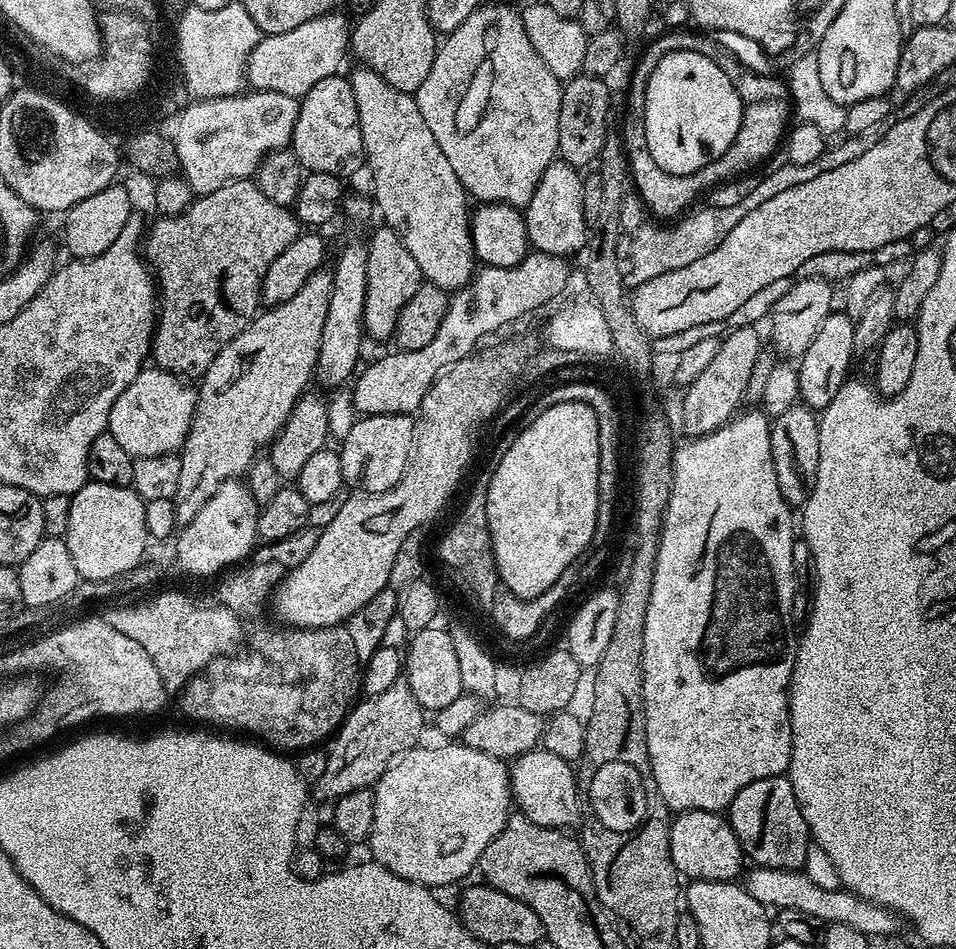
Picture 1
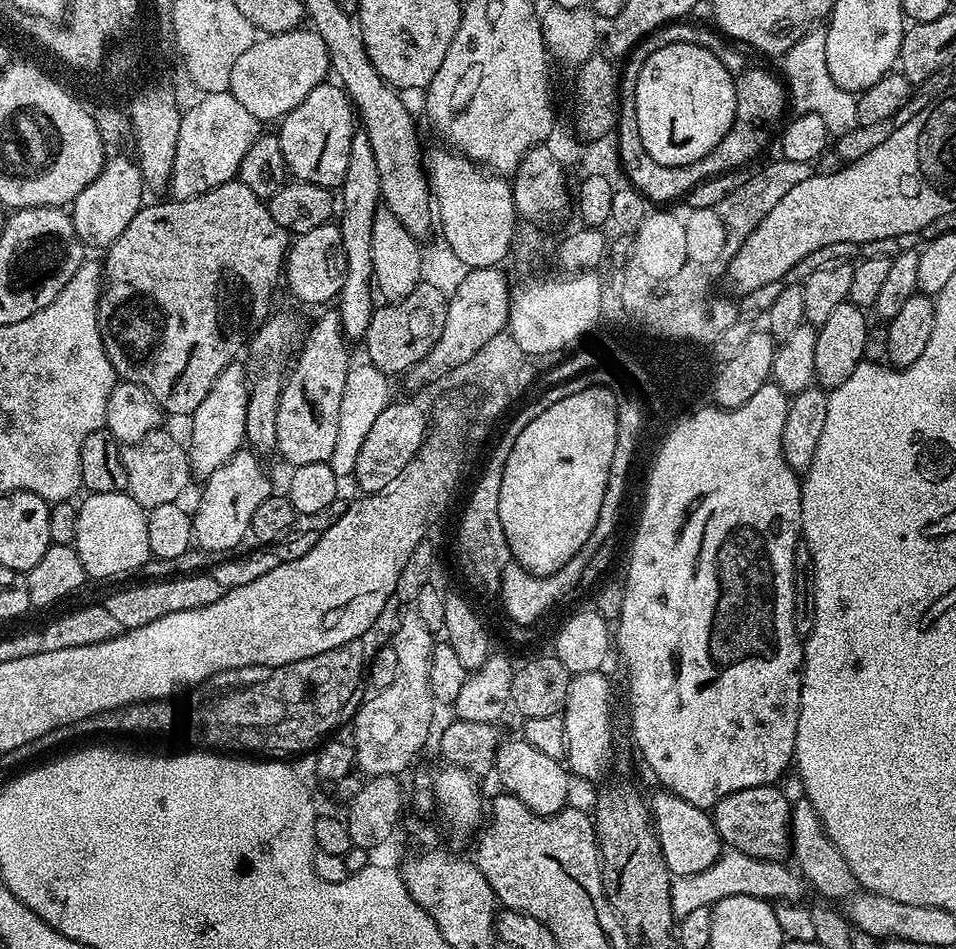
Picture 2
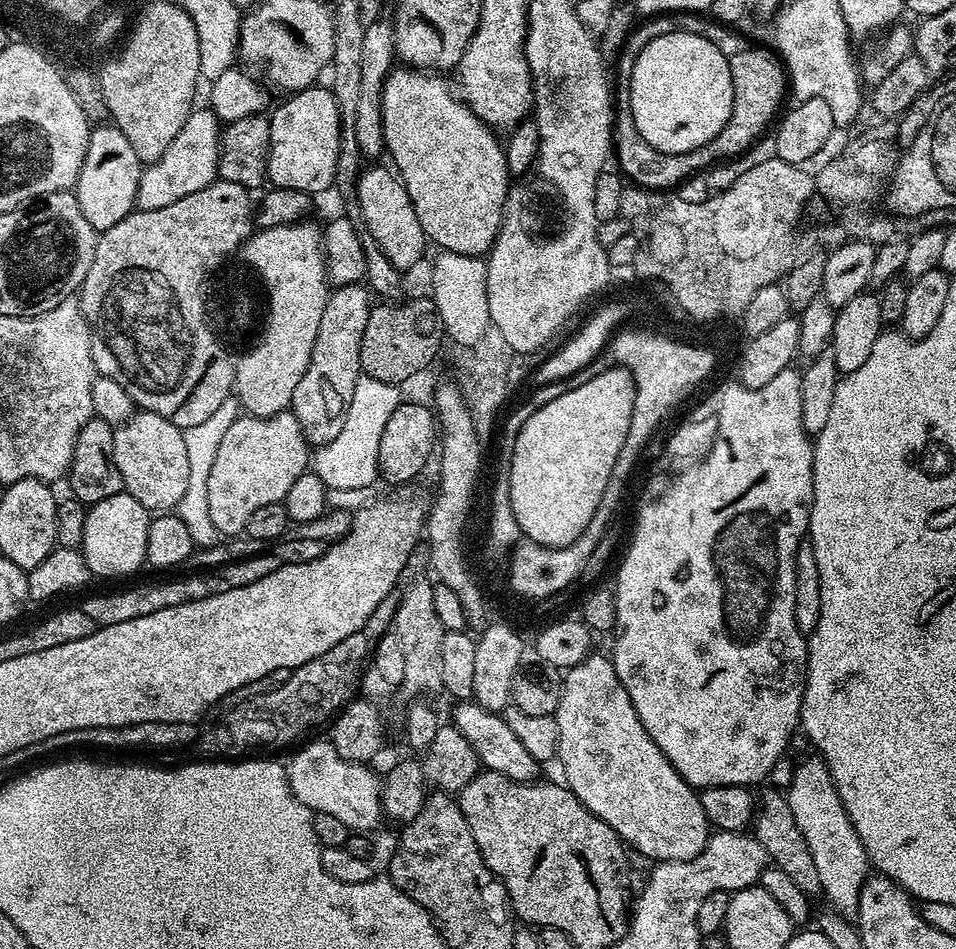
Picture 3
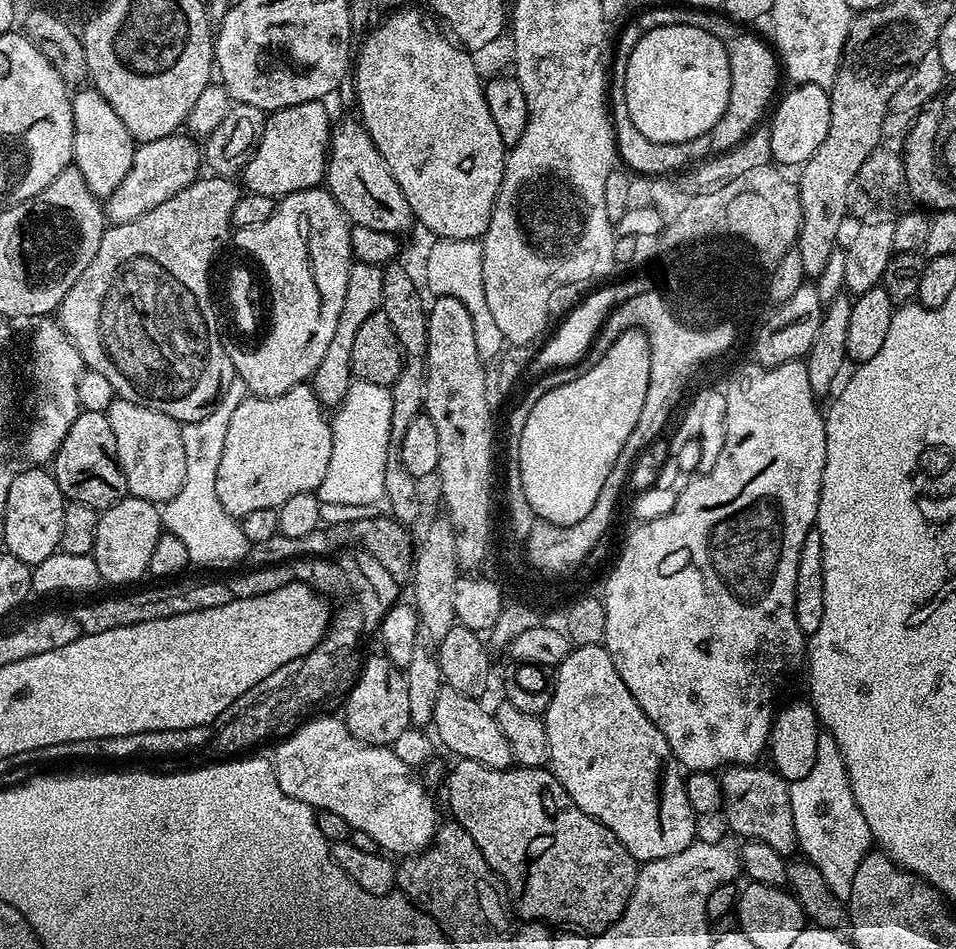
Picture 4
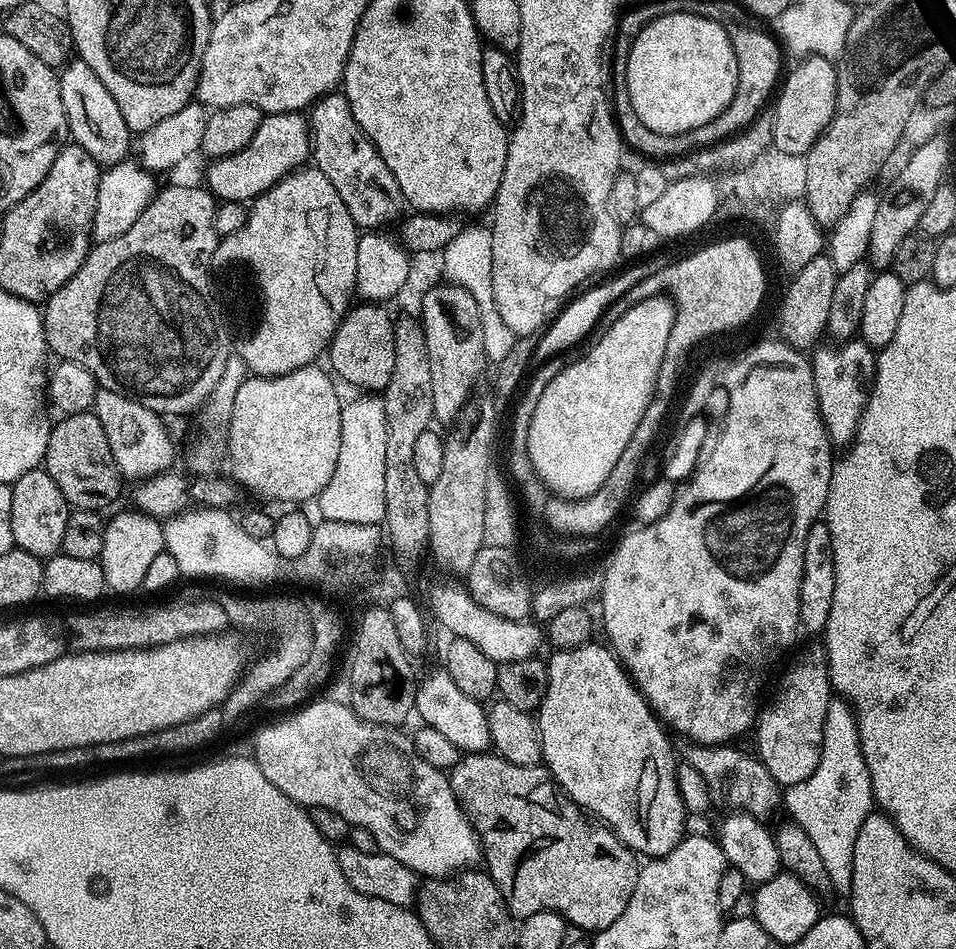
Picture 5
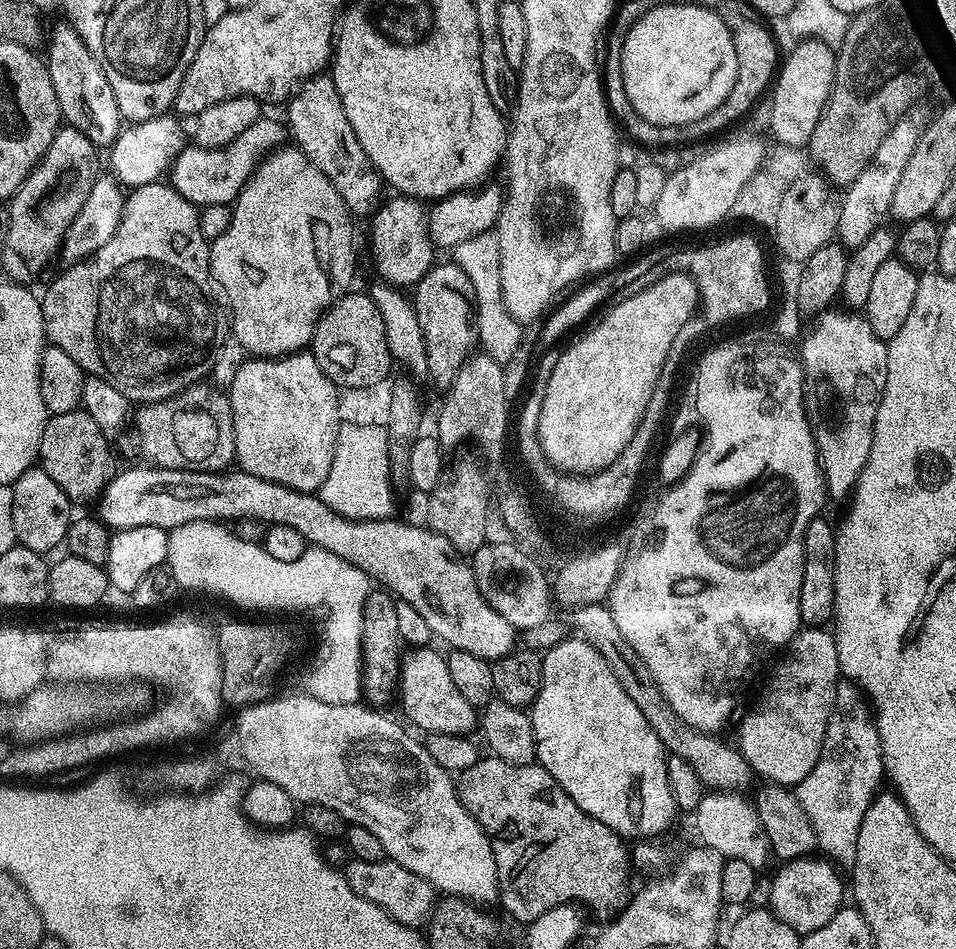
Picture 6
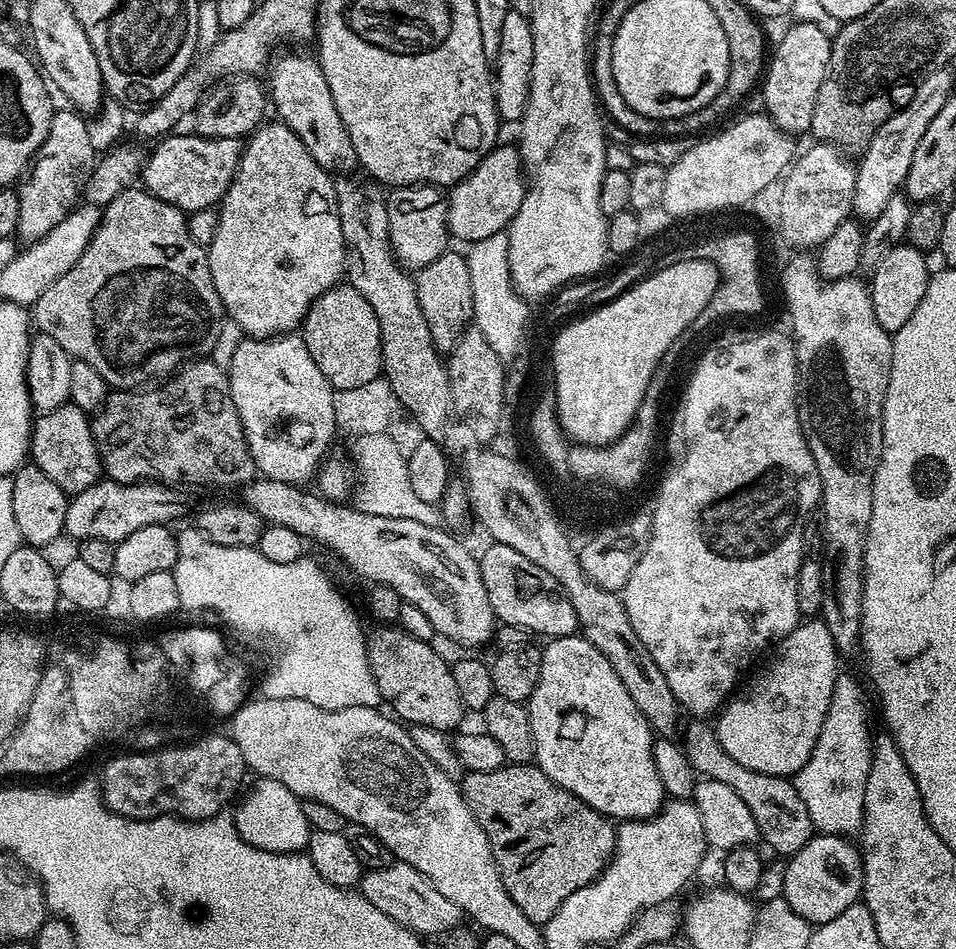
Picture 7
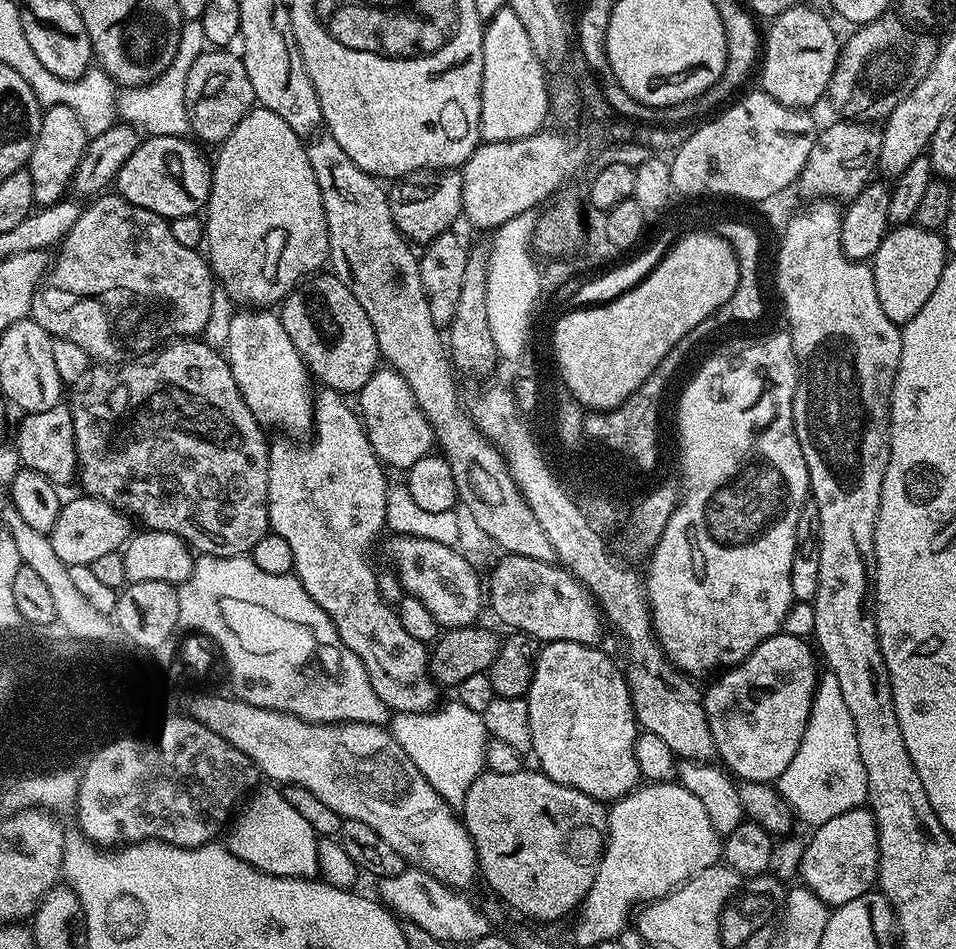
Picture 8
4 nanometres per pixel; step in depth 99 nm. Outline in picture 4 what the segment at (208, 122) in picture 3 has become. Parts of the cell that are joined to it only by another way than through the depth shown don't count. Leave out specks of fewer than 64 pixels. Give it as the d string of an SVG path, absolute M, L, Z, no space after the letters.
M180 135L158 138L137 147L126 178L122 178L118 190L111 192L103 201L102 207L109 225L125 224L146 215L198 179L202 172L201 145L195 144L191 135Z

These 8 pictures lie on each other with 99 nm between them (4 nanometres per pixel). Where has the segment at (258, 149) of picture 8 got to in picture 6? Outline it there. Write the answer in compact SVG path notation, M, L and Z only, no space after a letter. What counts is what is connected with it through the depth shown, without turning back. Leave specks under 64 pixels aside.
M295 146L285 147L283 150L277 150L266 159L262 160L260 164L257 165L255 172L253 172L252 177L246 182L246 186L241 190L241 192L236 196L234 203L232 204L232 217L230 218L230 227L225 230L222 234L222 238L211 241L210 247L208 249L208 262L210 265L210 275L217 285L220 284L224 287L223 299L226 301L228 299L228 304L232 307L232 316L230 312L230 332L231 335L237 340L242 347L244 347L245 353L251 354L256 358L279 358L281 356L290 356L293 352L299 352L301 350L307 349L312 342L312 335L316 330L316 324L319 323L321 316L332 307L334 301L337 299L338 294L344 294L353 287L352 279L356 276L356 244L352 241L352 223L354 223L353 217L350 215L348 207L342 202L342 198L338 194L338 190L334 190L334 186L330 182L330 178L326 178L326 174L322 174L322 170L318 170L318 166L314 166L314 162L310 162L310 158L306 158L304 153L300 151L299 148Z

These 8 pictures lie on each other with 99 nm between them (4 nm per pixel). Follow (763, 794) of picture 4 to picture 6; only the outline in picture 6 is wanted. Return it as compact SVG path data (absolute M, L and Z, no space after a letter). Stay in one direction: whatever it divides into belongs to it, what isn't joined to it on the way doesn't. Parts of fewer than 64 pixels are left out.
M591 604L575 609L571 616L571 625L576 626L575 635L585 640L590 646L594 646L594 650L598 650L598 654L602 654L602 658L608 660L608 665L614 670L618 682L622 682L622 690L630 694L634 706L638 706L646 722L650 722L650 730L658 734L665 753L690 762L690 767L694 769L694 774L698 774L705 789L712 792L743 793L745 791L743 788L754 780L754 773L747 758L742 755L739 747L732 745L731 748L726 741L719 740L721 738L719 735L697 732L695 728L682 722L682 718L678 718L674 710L670 710L670 706L662 698L662 690L658 690L658 682L654 682L650 670L646 670L644 663L636 656L634 646L630 646L626 638L622 638L611 610L604 604Z

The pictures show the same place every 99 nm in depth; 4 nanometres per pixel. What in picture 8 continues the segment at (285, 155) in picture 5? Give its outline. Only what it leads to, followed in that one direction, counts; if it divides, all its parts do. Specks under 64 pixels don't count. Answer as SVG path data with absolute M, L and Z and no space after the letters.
M148 136L141 139L134 154L130 154L122 170L118 170L115 191L126 202L163 216L169 222L197 215L208 202L212 164L209 157L207 160L195 146L191 139L184 136Z

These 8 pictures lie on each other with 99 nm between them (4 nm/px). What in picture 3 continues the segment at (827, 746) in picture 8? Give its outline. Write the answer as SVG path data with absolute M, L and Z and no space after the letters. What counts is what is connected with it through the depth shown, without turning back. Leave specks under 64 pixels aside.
M813 758L804 760L796 768L792 781L786 787L788 805L794 810L794 822L798 822L798 830L802 830L802 838L806 838L806 846L810 846L810 855L814 857L814 867L818 870L818 878L826 886L832 886L840 880L840 876L869 875L870 865L868 852L862 846L860 835L854 830L842 800L838 798L838 790L830 778L823 760Z

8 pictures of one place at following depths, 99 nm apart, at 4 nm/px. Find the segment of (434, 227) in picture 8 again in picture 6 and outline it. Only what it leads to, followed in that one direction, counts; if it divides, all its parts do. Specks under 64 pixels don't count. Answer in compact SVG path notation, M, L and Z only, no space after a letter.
M396 194L393 197L393 200L385 199L371 217L368 244L372 247L372 264L380 275L377 277L385 284L408 290L431 270L434 245L428 238L425 205L410 196Z

